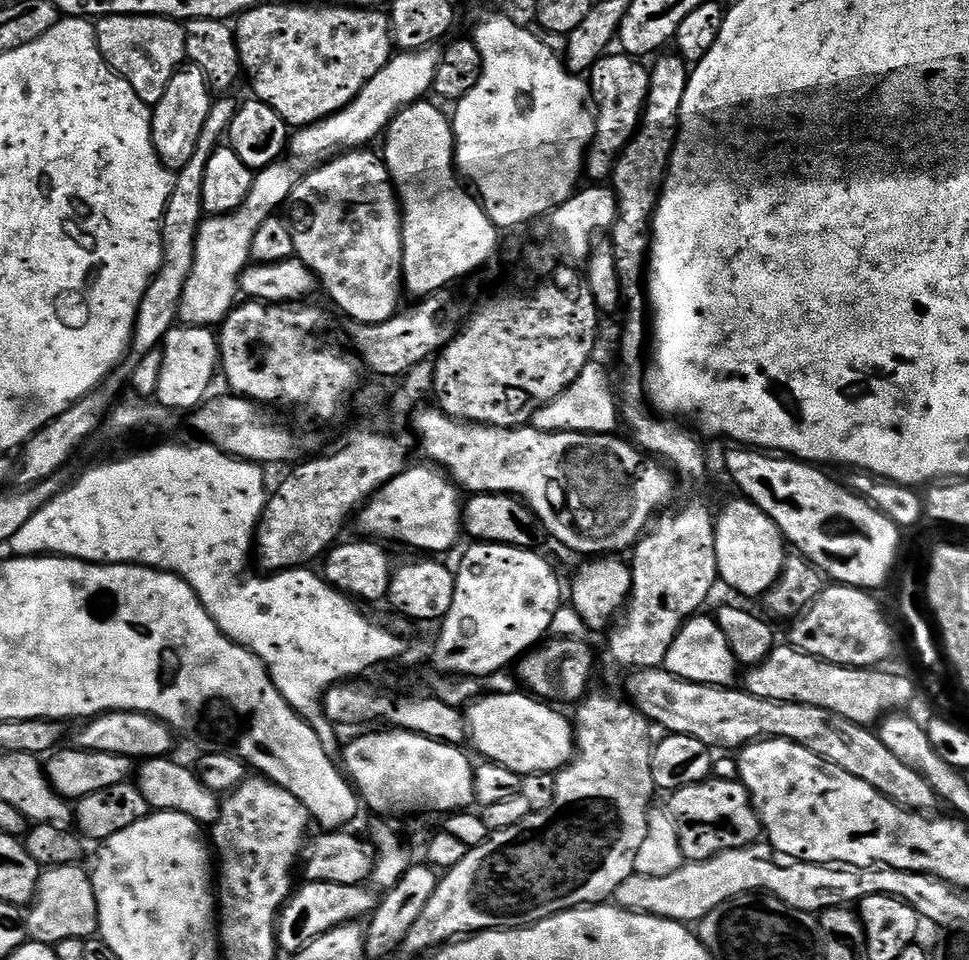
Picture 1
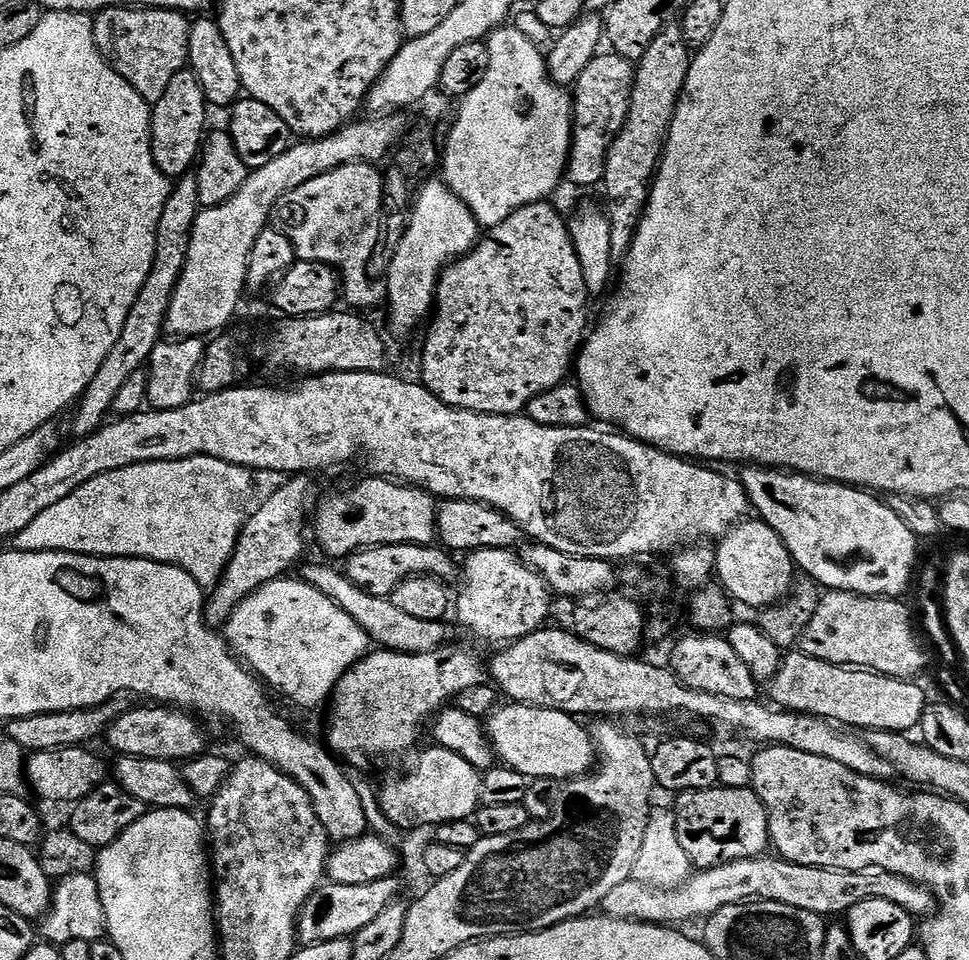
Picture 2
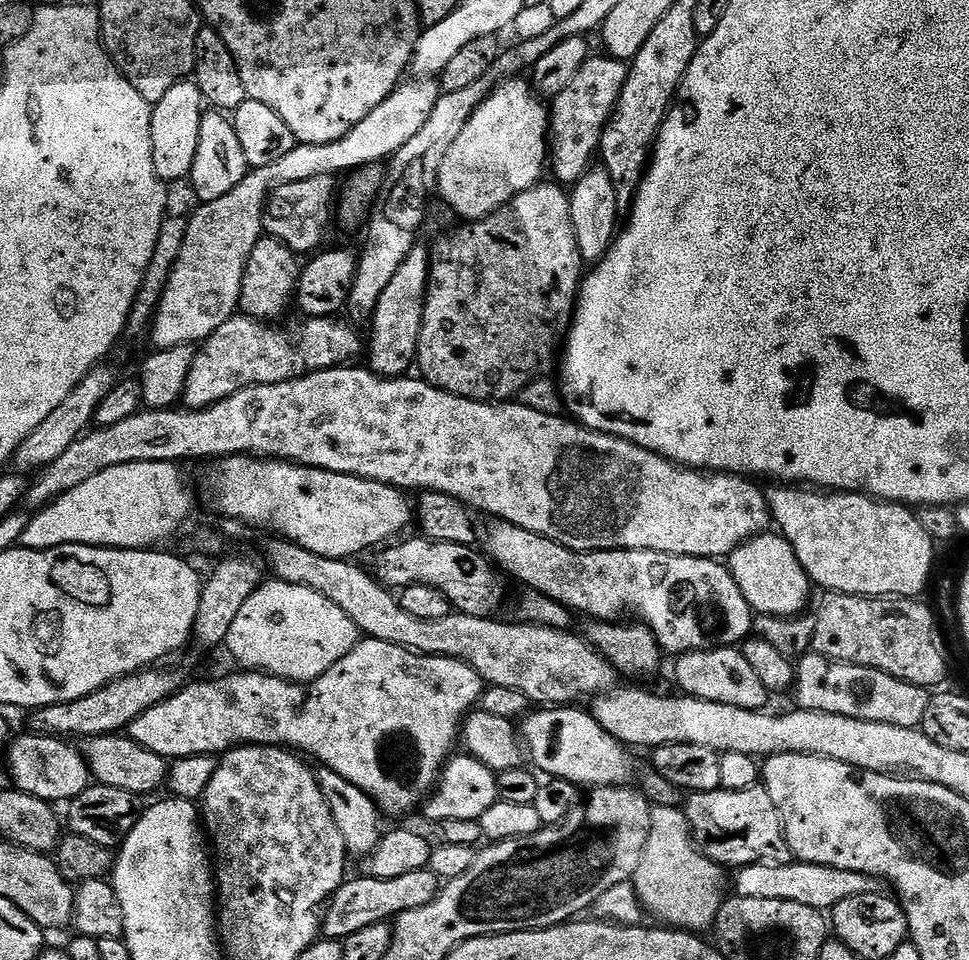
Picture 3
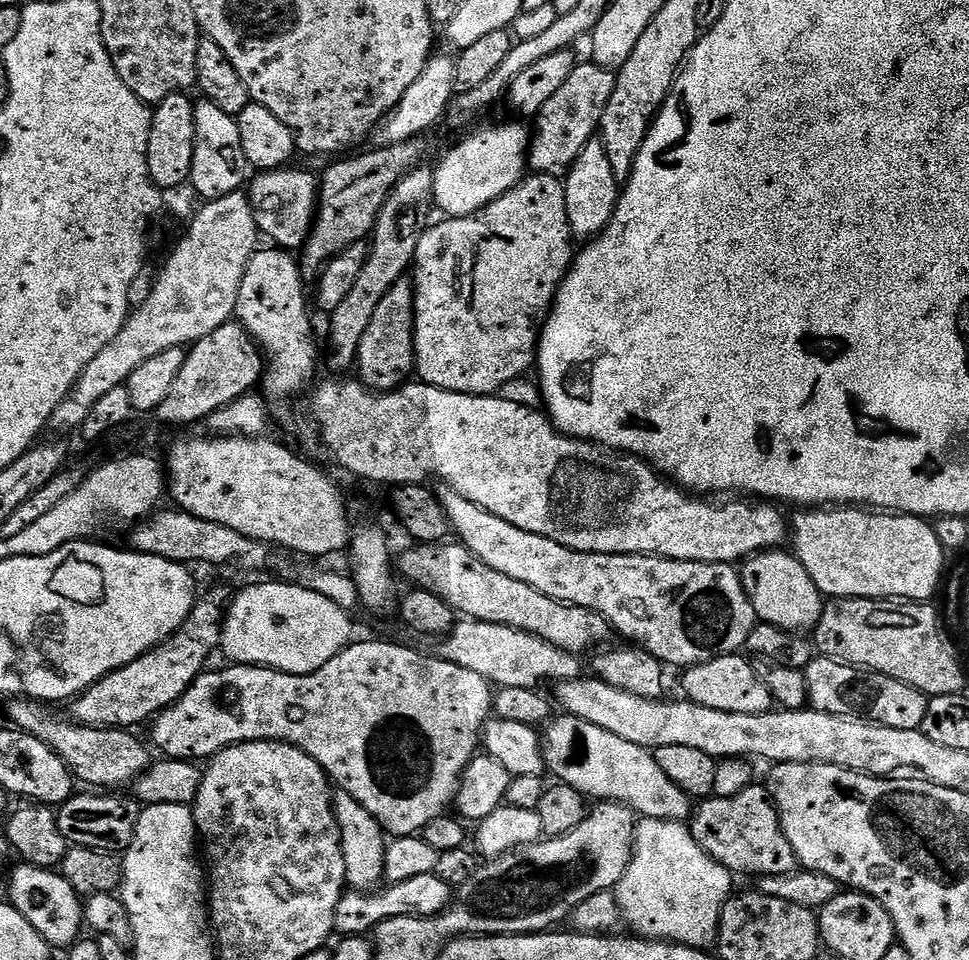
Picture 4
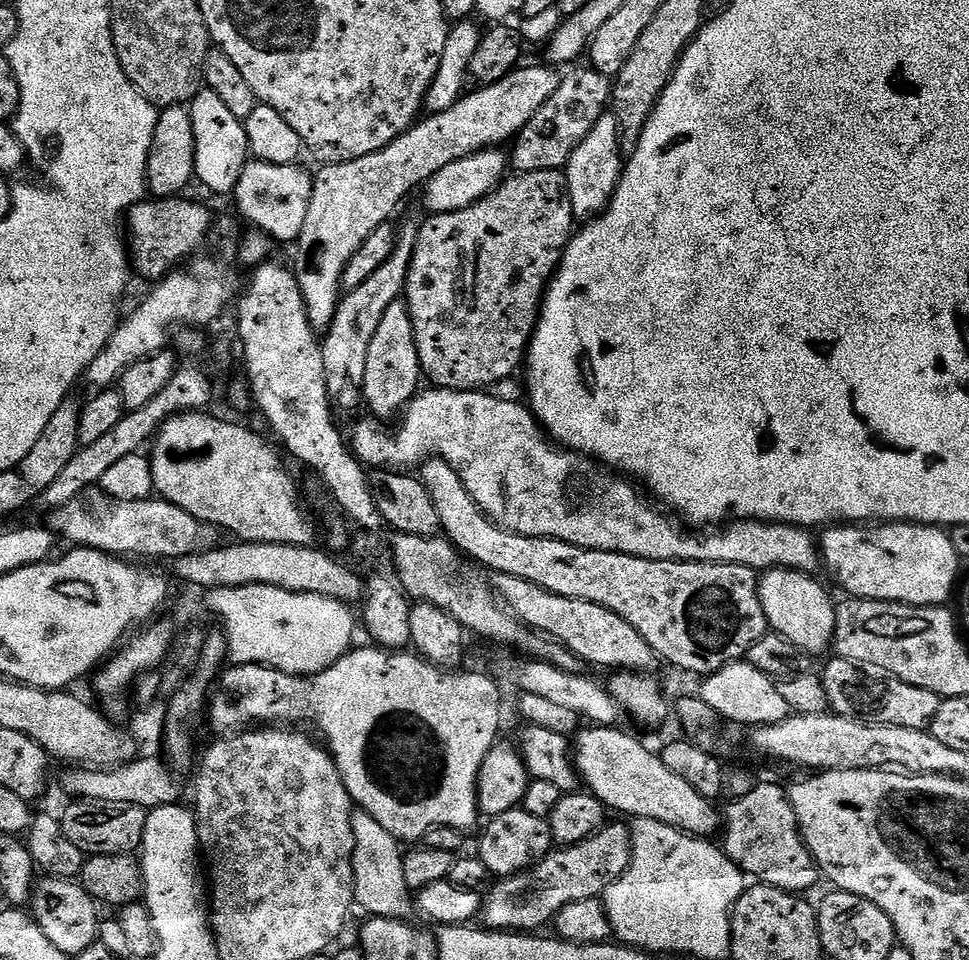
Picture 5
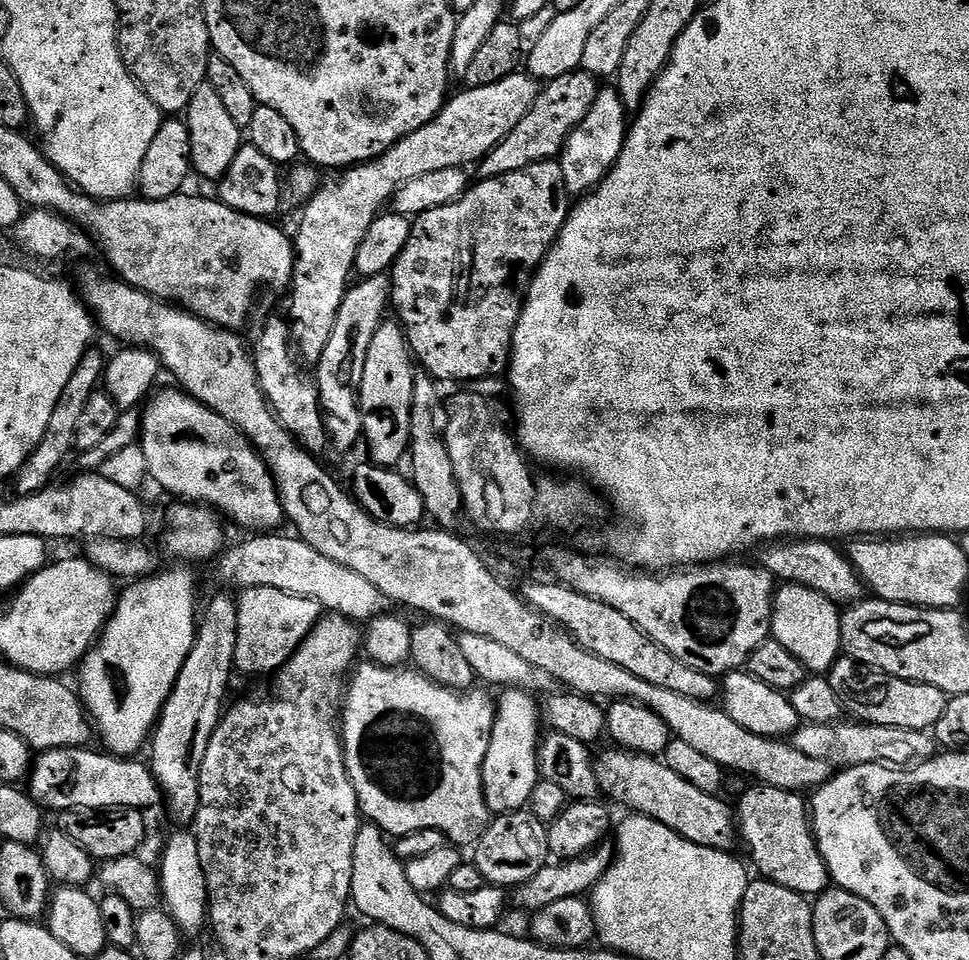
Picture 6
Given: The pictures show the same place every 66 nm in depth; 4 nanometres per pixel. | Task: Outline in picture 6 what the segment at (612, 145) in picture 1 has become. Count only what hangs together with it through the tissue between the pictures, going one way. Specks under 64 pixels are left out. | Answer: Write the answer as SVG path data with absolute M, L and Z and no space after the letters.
M583 70L562 74L562 78L547 81L541 87L540 97L526 118L522 118L522 122L510 130L508 137L499 146L479 161L479 175L484 178L501 176L510 174L510 170L522 170L522 166L530 166L534 162L557 159L578 122L590 114L590 106L594 106L594 98L598 98L601 87L601 81L597 77Z

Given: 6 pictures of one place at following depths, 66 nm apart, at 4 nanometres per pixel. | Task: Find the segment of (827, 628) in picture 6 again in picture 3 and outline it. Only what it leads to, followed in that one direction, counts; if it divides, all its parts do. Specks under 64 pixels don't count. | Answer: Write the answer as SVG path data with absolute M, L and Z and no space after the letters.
M765 534L747 540L726 557L726 566L732 572L738 590L742 590L753 613L762 616L796 617L807 609L804 607L812 596L814 585L802 562L798 562L796 551L783 536Z

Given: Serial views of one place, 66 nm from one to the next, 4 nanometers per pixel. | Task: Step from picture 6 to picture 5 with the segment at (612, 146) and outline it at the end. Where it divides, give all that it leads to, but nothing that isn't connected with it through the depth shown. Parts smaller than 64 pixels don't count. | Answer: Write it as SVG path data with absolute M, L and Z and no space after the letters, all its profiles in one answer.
M611 114L600 116L582 142L570 154L568 165L563 168L568 183L568 193L572 203L572 215L577 221L584 222L604 211L620 181L626 160L620 146L620 127L616 117Z

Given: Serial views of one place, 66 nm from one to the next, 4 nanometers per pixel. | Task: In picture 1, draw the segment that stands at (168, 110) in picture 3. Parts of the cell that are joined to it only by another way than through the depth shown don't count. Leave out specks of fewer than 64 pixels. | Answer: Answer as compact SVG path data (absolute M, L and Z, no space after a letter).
M188 62L176 69L174 78L170 78L170 82L166 86L166 94L162 94L160 101L152 108L154 150L158 154L158 158L169 170L178 170L182 166L186 166L186 162L190 162L190 158L194 158L194 149L198 146L202 126L206 126L206 118L210 114L213 103L214 96L206 82L206 74L202 74L202 70L198 66Z

